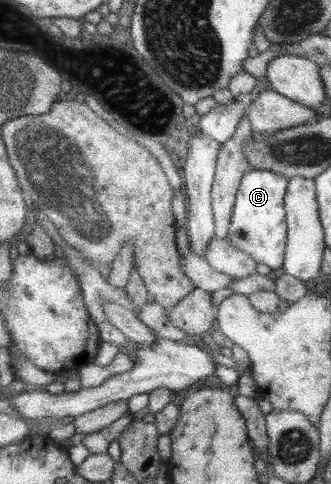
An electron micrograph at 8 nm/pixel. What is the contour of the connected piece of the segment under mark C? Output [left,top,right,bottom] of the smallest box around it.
[226,169,288,271]

